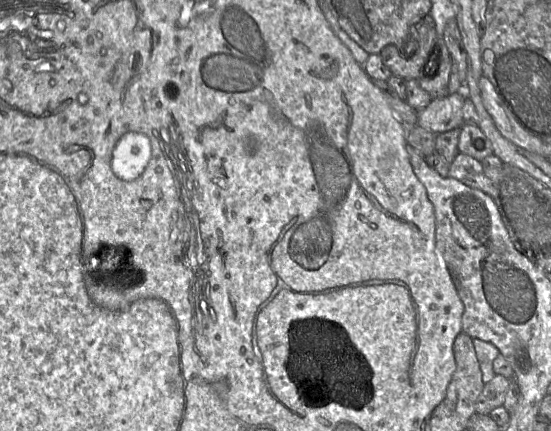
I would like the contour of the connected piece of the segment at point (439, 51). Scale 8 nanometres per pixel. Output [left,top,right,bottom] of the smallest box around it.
[417,33,452,99]

